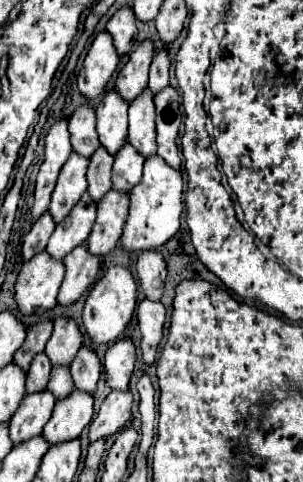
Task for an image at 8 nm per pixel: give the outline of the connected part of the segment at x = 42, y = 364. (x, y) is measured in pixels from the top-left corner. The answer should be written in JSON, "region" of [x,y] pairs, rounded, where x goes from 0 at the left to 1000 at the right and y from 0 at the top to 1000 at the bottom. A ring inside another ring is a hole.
{"region":[[[145,730],[119,734],[119,743],[106,747],[99,763],[92,763],[92,784],[86,784],[86,813],[106,817],[106,813],[139,813],[158,797],[158,780],[165,780],[165,747]]]}

